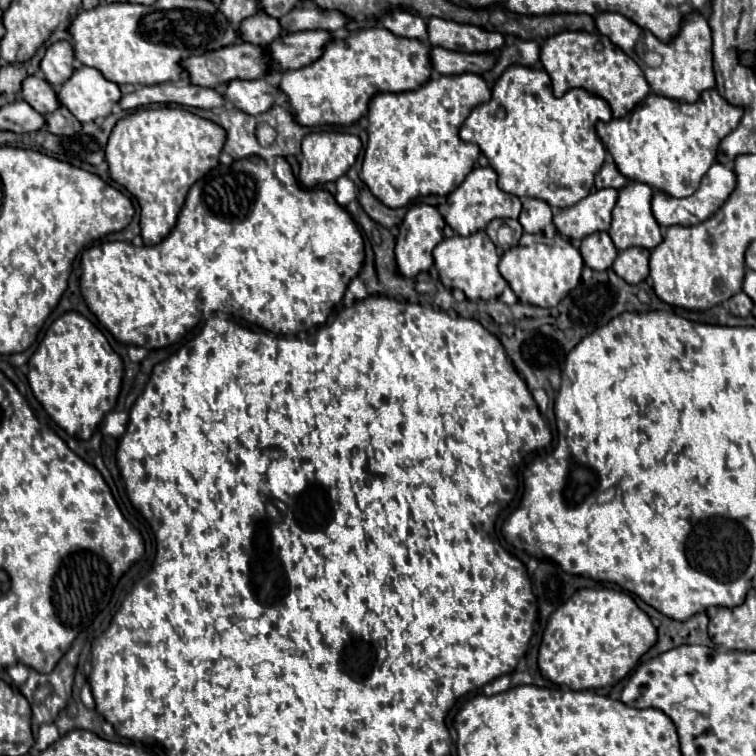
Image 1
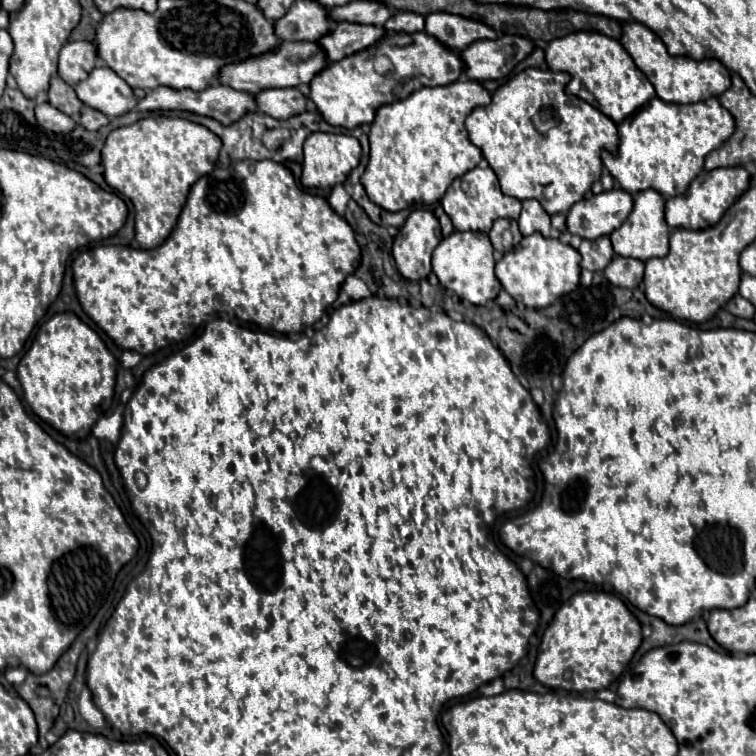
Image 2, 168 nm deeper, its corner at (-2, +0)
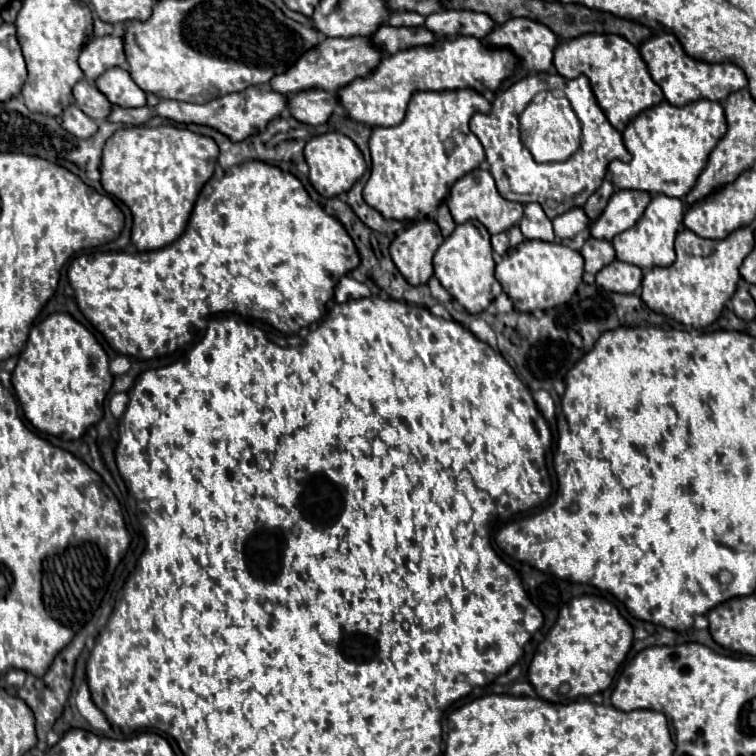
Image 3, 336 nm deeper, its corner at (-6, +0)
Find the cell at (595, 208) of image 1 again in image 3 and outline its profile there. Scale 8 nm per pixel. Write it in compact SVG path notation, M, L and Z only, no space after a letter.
M616 190L606 206L606 210L590 226L594 238L612 240L616 234L632 228L644 214L650 194L642 190Z

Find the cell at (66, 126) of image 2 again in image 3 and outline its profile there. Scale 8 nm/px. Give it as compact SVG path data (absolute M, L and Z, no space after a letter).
M72 104L64 110L60 122L62 122L64 130L74 134L76 138L90 138L98 130L98 124L90 116L86 116L76 104Z

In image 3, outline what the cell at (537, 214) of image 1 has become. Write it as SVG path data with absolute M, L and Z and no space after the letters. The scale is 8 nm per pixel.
M532 202L524 206L524 218L520 220L520 230L526 240L540 238L544 242L554 242L554 230L552 230L552 220L544 214L542 206Z

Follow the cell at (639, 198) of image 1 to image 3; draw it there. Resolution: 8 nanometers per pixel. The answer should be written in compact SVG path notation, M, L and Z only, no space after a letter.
M656 194L652 196L650 204L646 206L642 218L636 222L636 226L632 226L626 232L620 232L614 240L612 246L616 250L616 258L628 264L634 264L642 270L650 270L650 268L664 268L670 266L676 258L674 254L674 238L678 232L678 226L682 222L684 216L684 202L680 198L668 198L664 194Z

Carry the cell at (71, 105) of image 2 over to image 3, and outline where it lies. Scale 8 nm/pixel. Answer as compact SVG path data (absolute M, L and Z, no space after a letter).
M84 78L74 86L74 98L76 98L76 104L80 106L80 110L84 110L96 122L104 122L108 118L112 104L90 80Z

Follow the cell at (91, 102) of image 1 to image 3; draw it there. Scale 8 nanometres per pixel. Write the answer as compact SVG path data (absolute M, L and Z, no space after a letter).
M116 66L112 70L106 70L100 78L96 78L96 86L112 104L118 104L122 108L146 106L146 92L140 90L136 82L132 82L132 76L124 68Z

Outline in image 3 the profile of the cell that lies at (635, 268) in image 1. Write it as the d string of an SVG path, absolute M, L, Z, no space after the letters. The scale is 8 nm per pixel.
M614 260L596 274L596 286L620 294L632 294L640 286L640 282L642 282L642 270L634 264L620 260Z

